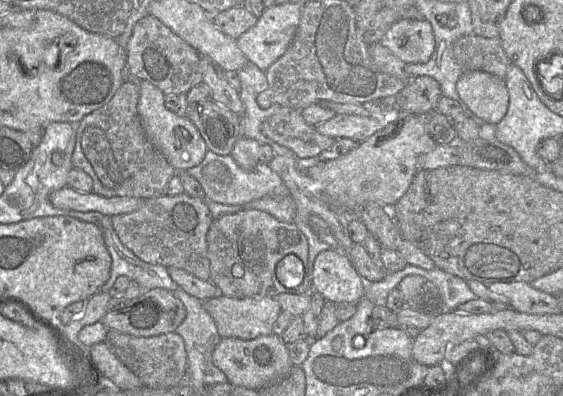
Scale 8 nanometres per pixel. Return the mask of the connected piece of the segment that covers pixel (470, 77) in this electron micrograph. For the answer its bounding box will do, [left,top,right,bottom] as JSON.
[456,72,509,125]

